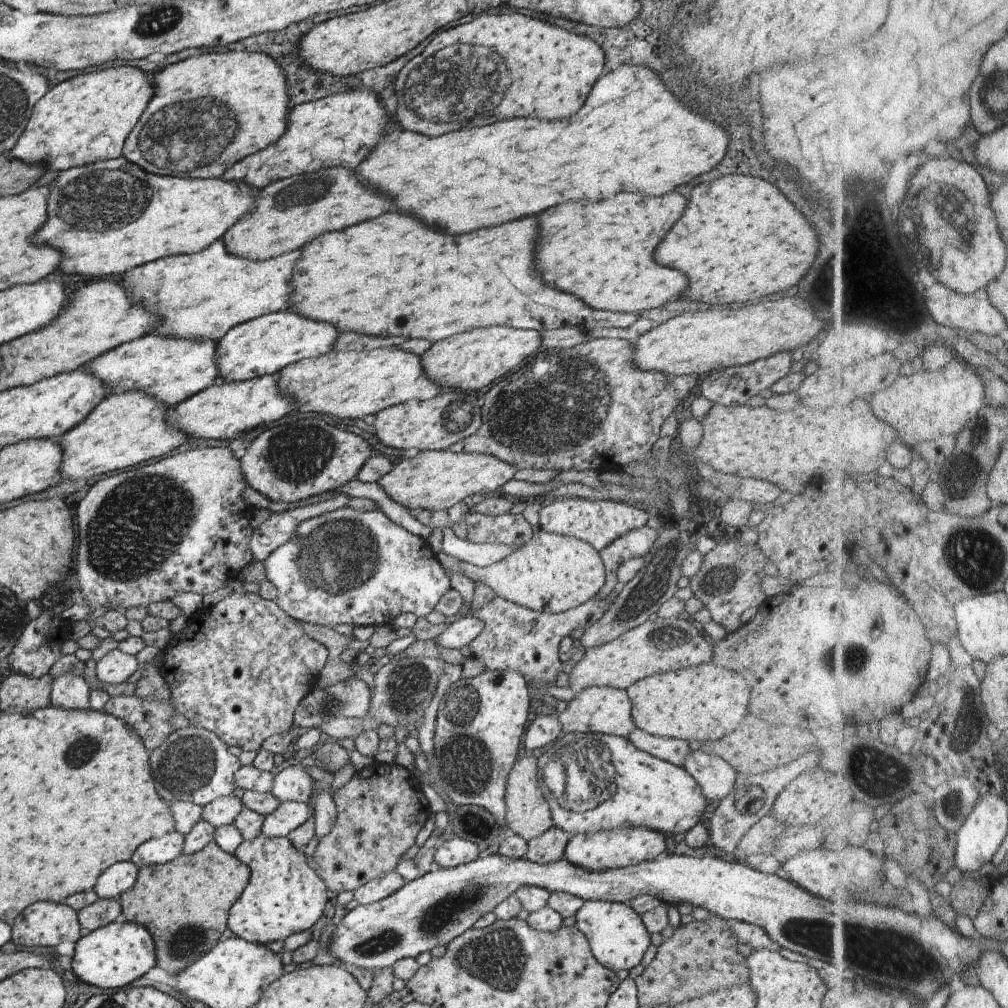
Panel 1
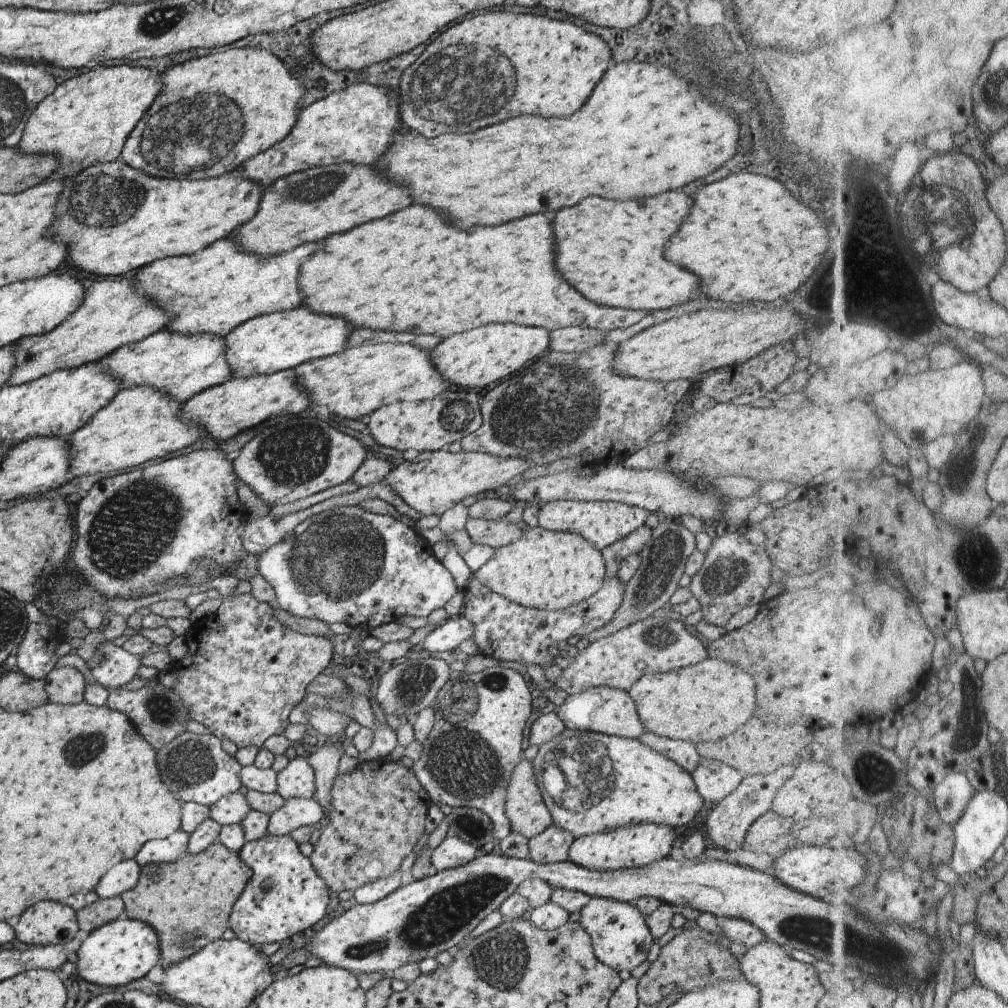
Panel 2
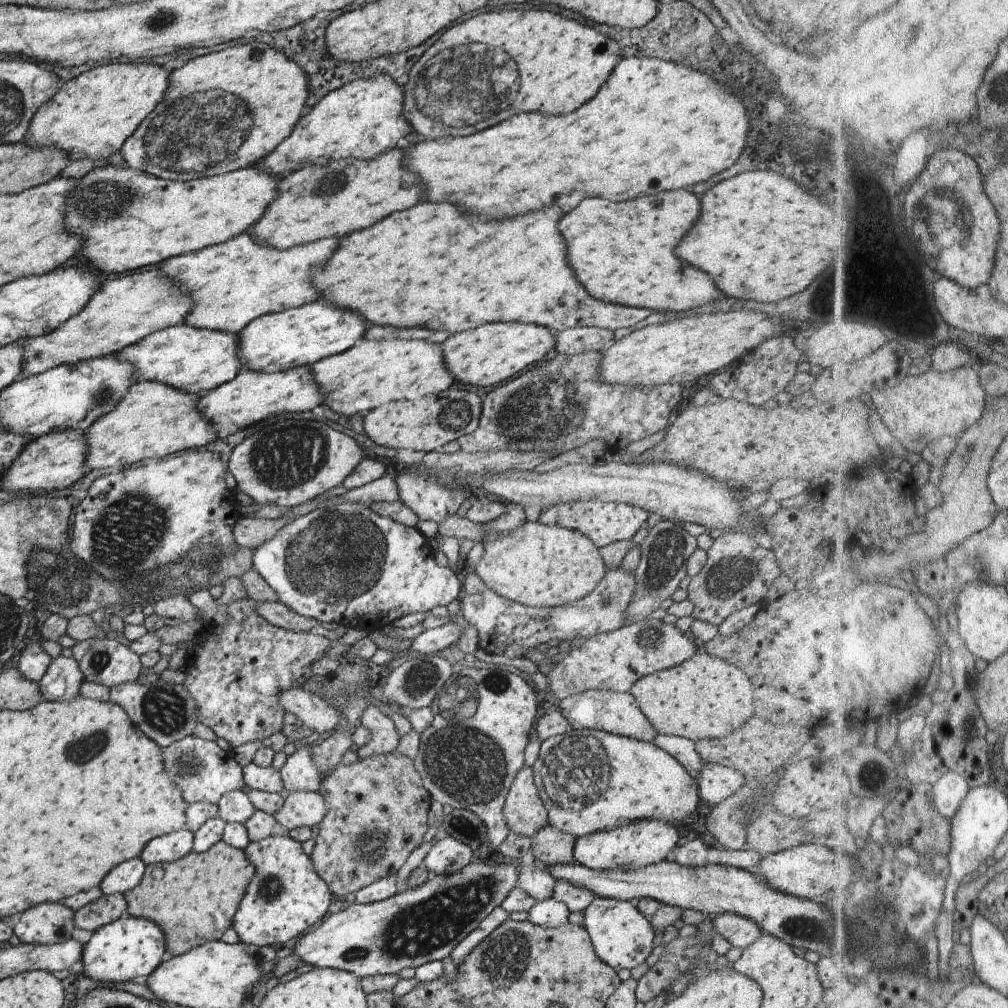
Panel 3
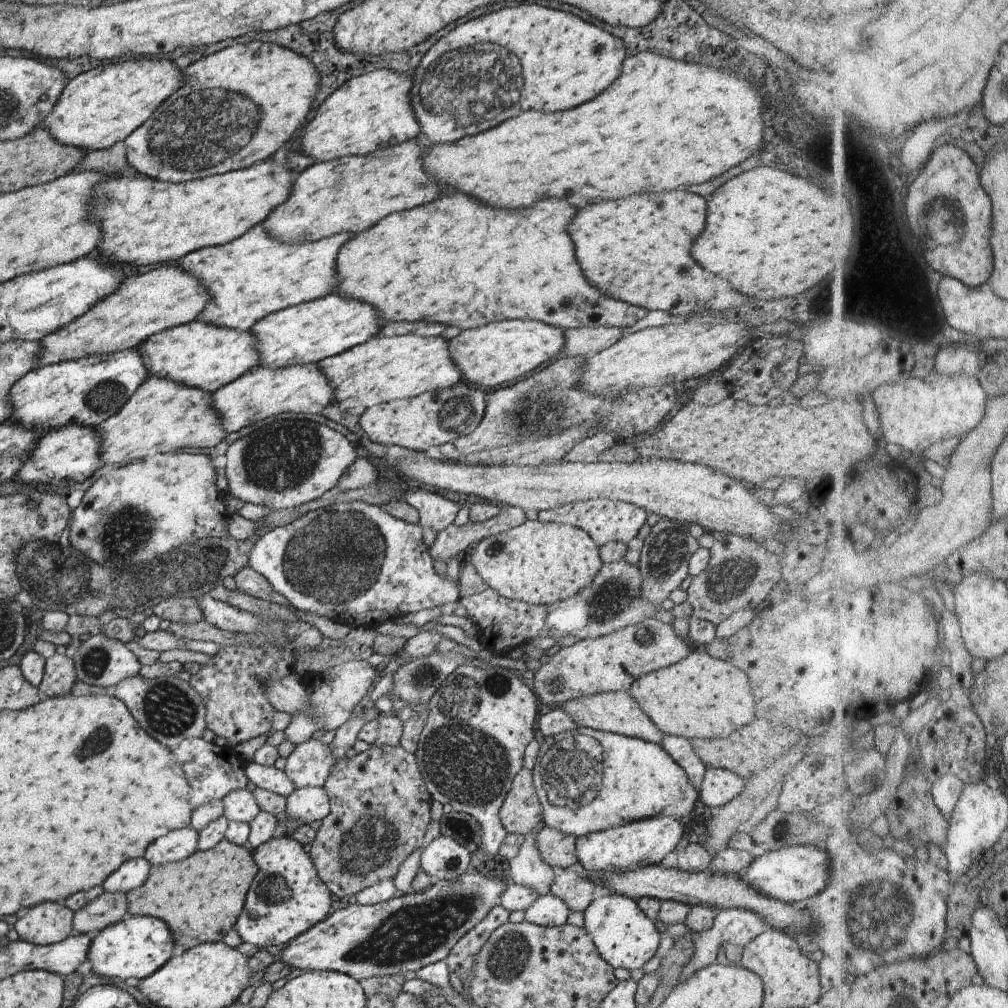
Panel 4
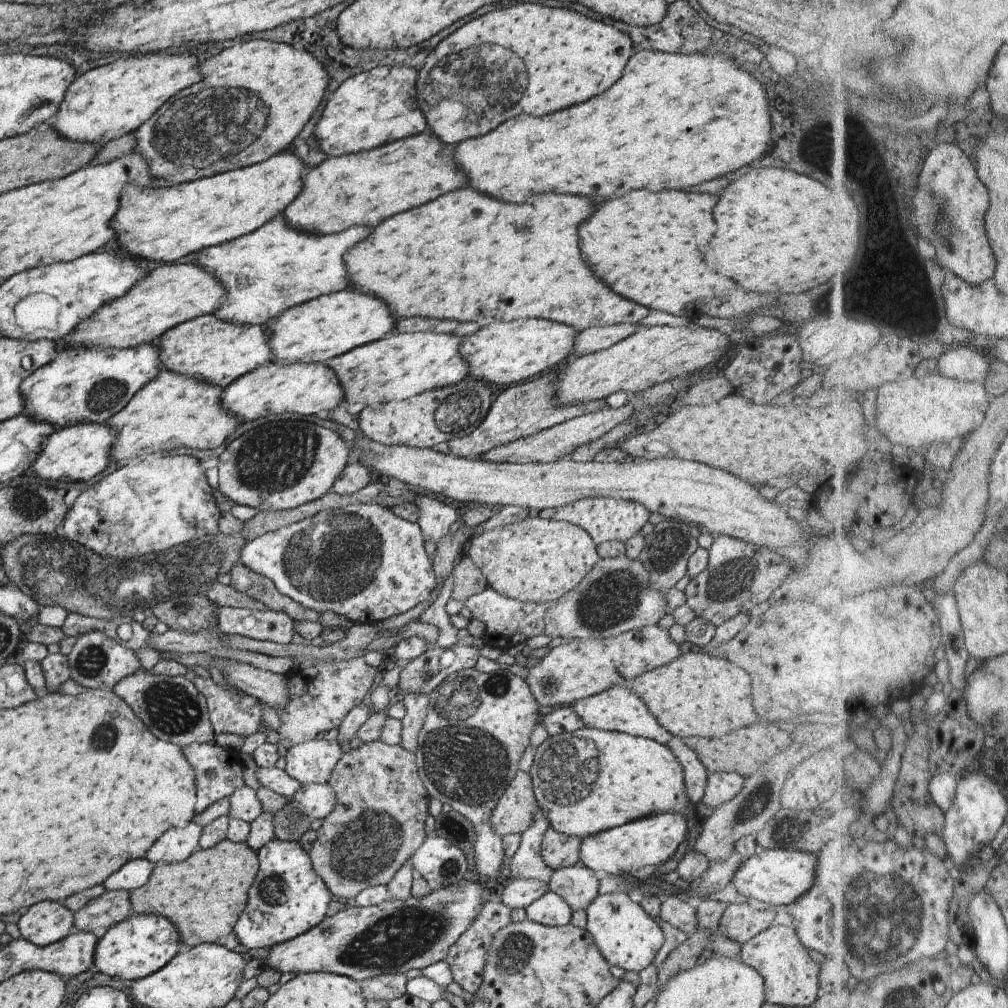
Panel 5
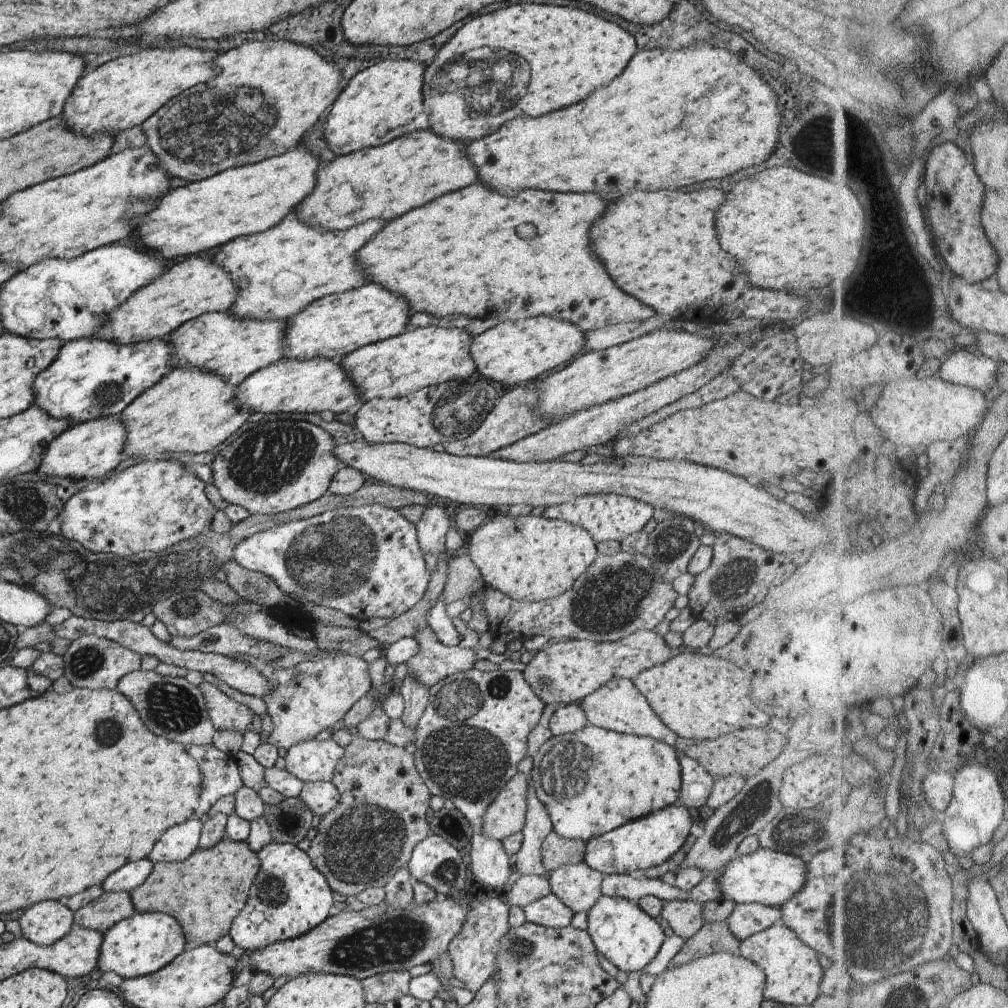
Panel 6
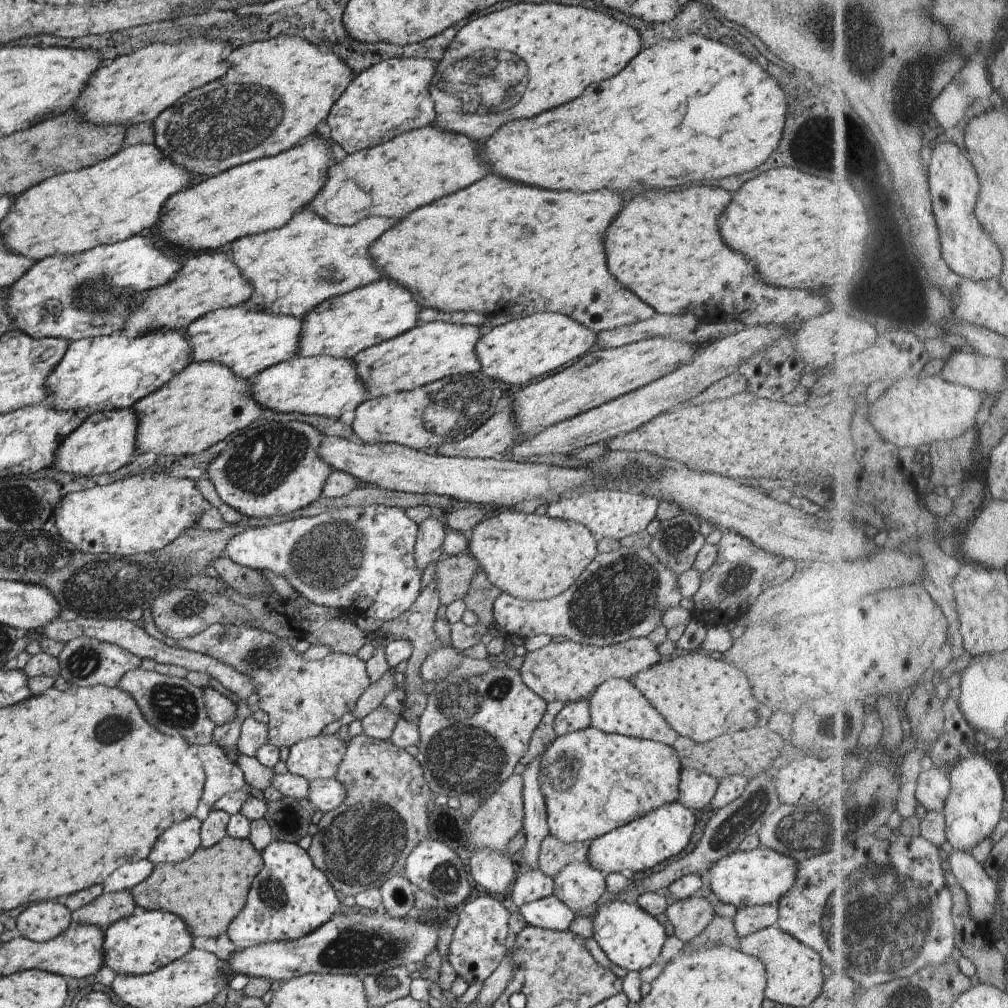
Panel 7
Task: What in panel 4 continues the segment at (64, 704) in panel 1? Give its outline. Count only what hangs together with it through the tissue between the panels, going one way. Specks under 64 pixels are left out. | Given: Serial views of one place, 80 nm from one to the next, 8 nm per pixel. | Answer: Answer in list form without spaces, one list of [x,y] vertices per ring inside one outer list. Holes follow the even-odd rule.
[[[54,654],[46,658],[42,679],[37,688],[48,697],[70,694],[71,686],[77,681],[74,664],[66,655]]]

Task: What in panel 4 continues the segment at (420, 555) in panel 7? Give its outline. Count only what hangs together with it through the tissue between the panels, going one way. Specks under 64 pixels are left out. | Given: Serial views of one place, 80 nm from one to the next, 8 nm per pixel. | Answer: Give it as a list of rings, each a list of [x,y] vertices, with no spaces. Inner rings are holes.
[[[407,488],[402,495],[404,501],[418,512],[418,525],[443,530],[453,522],[460,504],[425,488]]]

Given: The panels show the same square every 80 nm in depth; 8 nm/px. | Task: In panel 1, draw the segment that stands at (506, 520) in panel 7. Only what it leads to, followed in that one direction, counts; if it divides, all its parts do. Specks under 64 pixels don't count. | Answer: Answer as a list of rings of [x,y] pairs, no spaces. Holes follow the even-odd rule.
[[[538,528],[527,542],[498,562],[485,567],[460,562],[460,569],[469,580],[482,583],[494,595],[528,610],[551,615],[580,606],[604,586],[604,565],[599,551],[575,538]]]

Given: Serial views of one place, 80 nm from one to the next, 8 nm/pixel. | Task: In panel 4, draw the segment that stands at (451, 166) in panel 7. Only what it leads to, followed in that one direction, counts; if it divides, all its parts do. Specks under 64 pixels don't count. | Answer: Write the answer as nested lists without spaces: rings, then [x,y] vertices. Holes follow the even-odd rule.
[[[419,137],[366,155],[342,156],[332,161],[313,163],[292,176],[290,194],[271,210],[260,225],[272,239],[280,243],[318,241],[339,233],[363,232],[371,224],[385,218],[389,212],[401,212],[417,204],[425,204],[442,192],[438,183],[422,169],[422,150],[425,147],[426,142]]]

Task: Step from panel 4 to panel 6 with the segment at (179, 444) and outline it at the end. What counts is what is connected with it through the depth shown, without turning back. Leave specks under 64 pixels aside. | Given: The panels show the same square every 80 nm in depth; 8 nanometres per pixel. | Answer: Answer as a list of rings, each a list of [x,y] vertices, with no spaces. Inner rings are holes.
[[[196,368],[171,369],[165,373],[155,385],[144,390],[135,397],[119,414],[121,424],[124,428],[124,443],[122,454],[124,458],[131,456],[145,456],[154,452],[192,452],[203,453],[213,450],[225,442],[231,434],[237,432],[245,419],[249,416],[242,408],[234,404],[234,388],[217,374],[208,371],[200,371]]]

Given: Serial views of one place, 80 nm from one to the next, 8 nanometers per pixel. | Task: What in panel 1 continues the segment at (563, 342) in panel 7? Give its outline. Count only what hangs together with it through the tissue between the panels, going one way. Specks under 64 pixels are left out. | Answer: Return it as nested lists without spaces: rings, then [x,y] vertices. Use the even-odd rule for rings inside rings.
[[[493,325],[452,334],[431,343],[431,346],[419,355],[419,364],[423,368],[423,374],[427,374],[427,378],[437,382],[442,389],[481,390],[489,386],[492,380],[510,374],[511,370],[523,364],[525,358],[531,358],[531,354],[535,354],[539,347],[539,331]]]

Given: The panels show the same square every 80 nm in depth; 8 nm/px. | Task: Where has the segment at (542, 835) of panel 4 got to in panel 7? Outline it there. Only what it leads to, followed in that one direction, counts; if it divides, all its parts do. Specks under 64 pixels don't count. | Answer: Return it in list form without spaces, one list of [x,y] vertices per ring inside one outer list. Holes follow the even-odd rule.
[[[545,836],[537,854],[538,871],[553,878],[559,870],[573,862],[584,862],[588,844],[583,842],[563,844],[553,836]]]

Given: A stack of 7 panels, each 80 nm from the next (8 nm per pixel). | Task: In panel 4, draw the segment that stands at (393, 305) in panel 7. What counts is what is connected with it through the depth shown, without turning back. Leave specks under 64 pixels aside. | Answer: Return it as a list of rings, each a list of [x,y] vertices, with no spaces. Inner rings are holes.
[[[336,292],[321,298],[293,305],[254,322],[248,330],[254,338],[259,367],[278,369],[293,365],[318,363],[352,349],[375,336],[383,324],[374,308],[355,299],[340,297]]]

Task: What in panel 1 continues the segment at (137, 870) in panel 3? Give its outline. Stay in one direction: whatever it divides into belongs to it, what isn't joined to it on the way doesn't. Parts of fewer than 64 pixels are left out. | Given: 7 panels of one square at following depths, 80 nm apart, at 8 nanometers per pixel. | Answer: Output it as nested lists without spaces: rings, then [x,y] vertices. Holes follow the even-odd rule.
[[[117,862],[99,874],[92,892],[97,899],[118,898],[135,883],[138,868],[131,862]]]

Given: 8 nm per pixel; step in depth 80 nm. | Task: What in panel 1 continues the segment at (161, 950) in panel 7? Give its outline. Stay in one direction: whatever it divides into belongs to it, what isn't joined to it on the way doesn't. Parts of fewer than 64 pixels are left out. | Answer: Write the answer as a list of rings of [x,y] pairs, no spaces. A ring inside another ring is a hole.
[[[118,919],[93,930],[74,943],[71,972],[82,983],[113,990],[143,977],[155,965],[151,934],[139,924]]]

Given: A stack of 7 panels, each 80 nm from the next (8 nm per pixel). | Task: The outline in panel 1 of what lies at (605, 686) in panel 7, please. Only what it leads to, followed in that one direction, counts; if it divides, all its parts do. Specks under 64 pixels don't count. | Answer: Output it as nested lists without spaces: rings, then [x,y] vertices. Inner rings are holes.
[[[586,687],[567,702],[561,713],[556,714],[559,725],[565,733],[603,733],[617,737],[627,737],[636,729],[631,717],[631,704],[626,690],[612,687]]]

